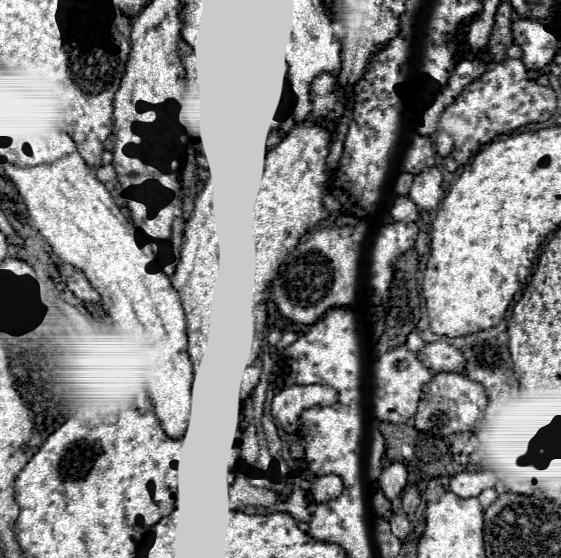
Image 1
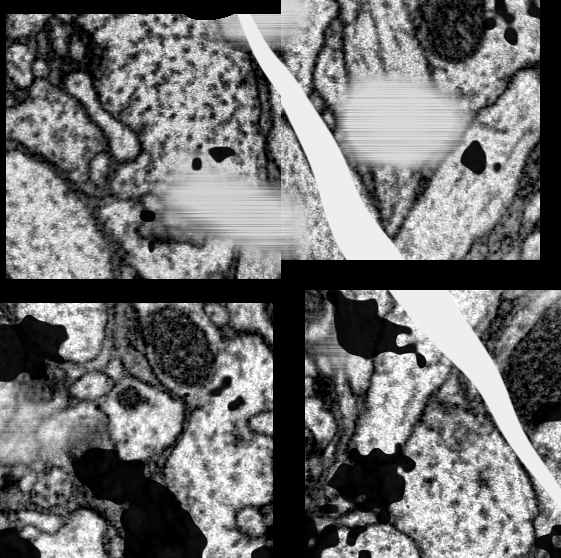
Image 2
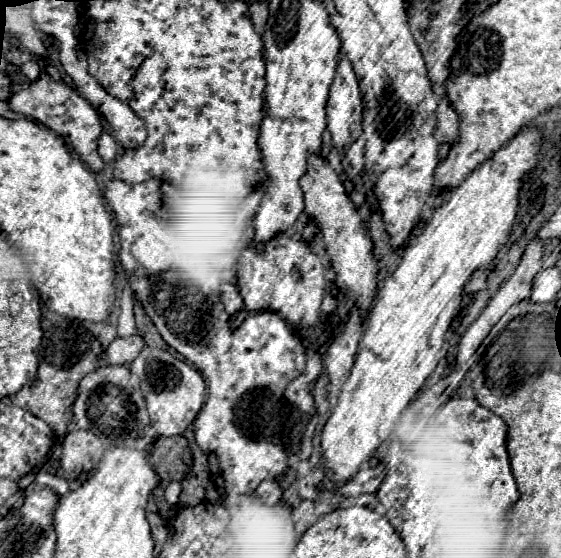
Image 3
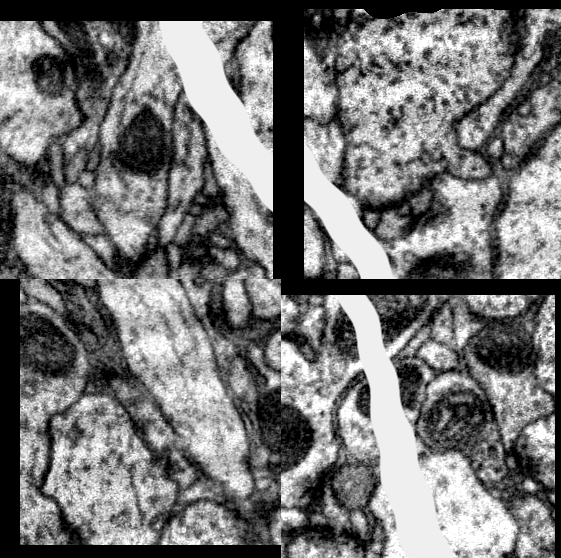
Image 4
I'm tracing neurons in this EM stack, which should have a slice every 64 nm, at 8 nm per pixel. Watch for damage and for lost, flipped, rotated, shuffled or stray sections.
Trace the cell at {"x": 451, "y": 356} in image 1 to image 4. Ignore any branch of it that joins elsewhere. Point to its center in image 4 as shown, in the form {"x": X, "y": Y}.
{"x": 441, "y": 358}

